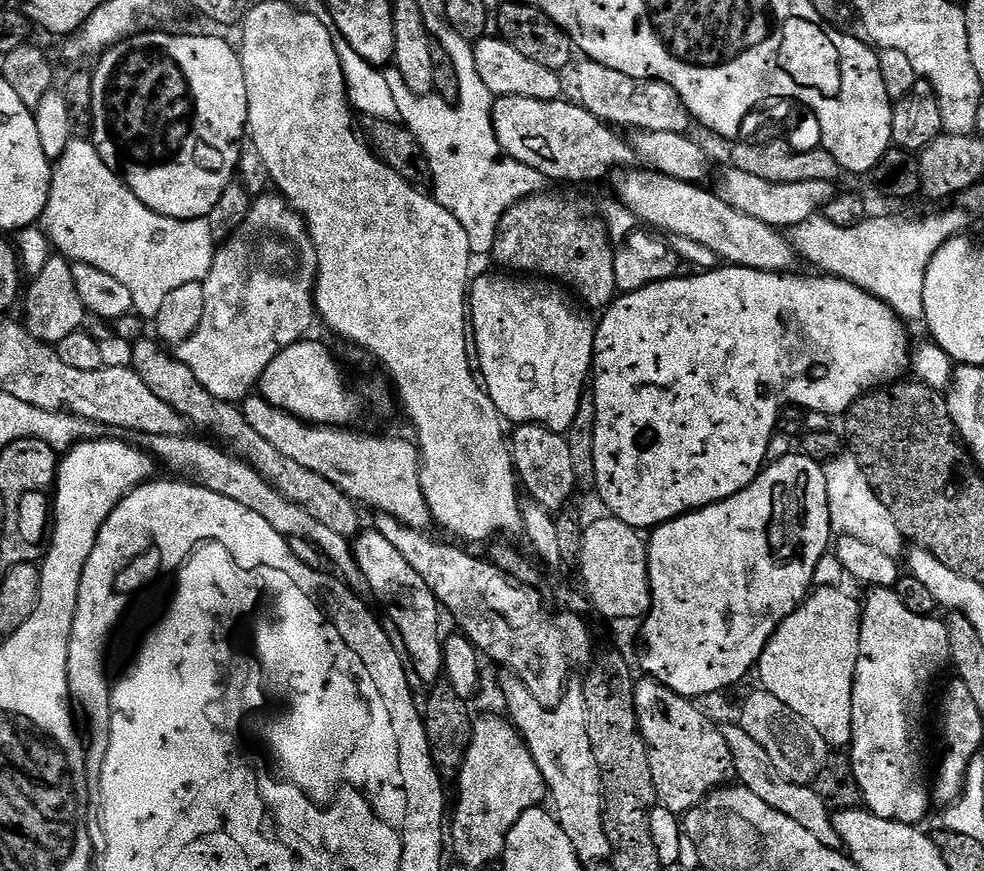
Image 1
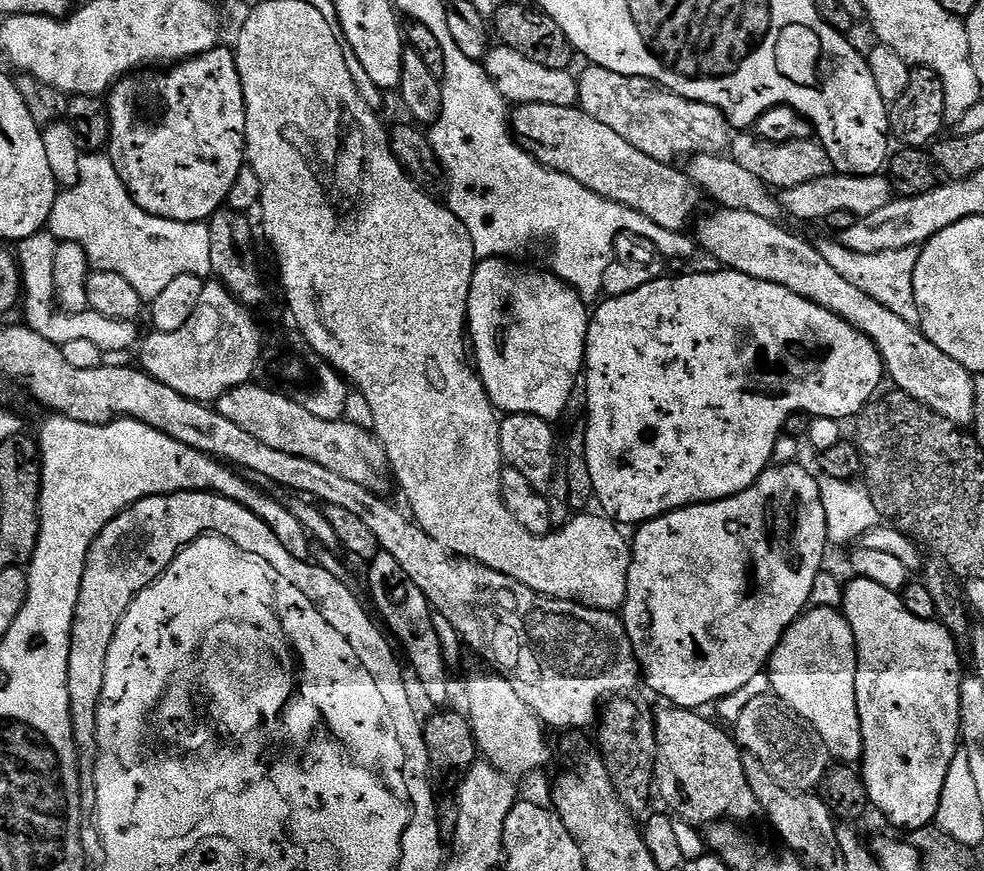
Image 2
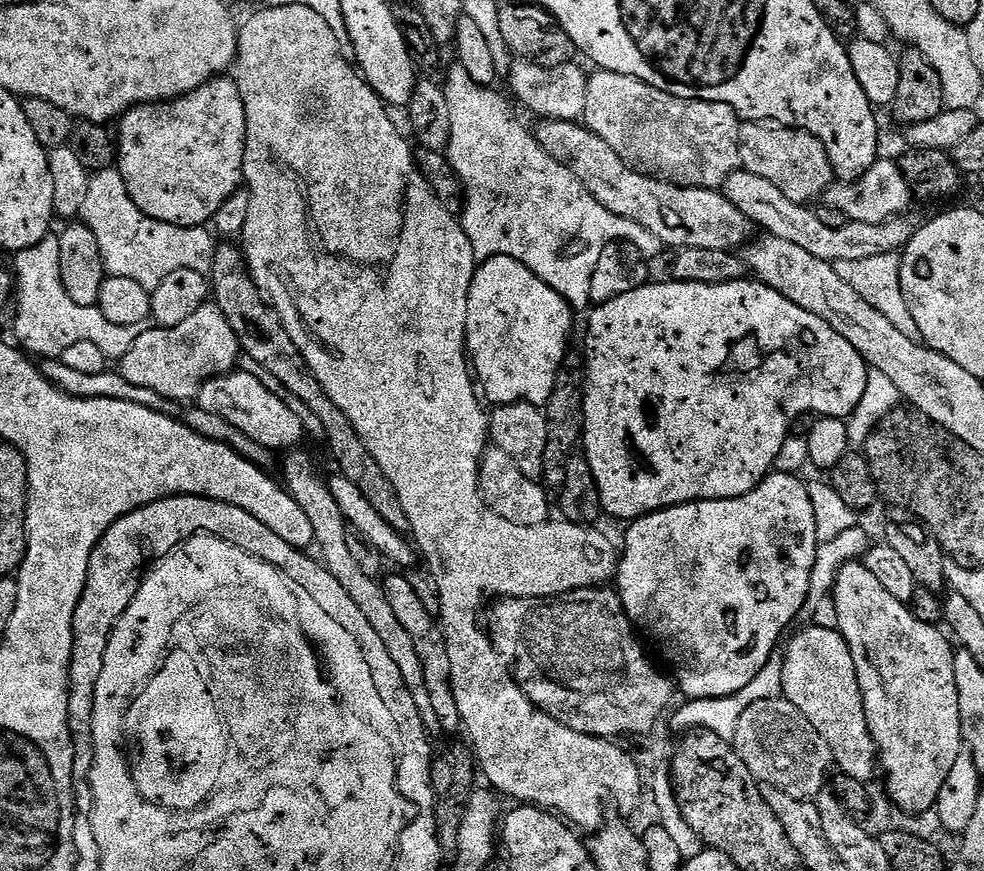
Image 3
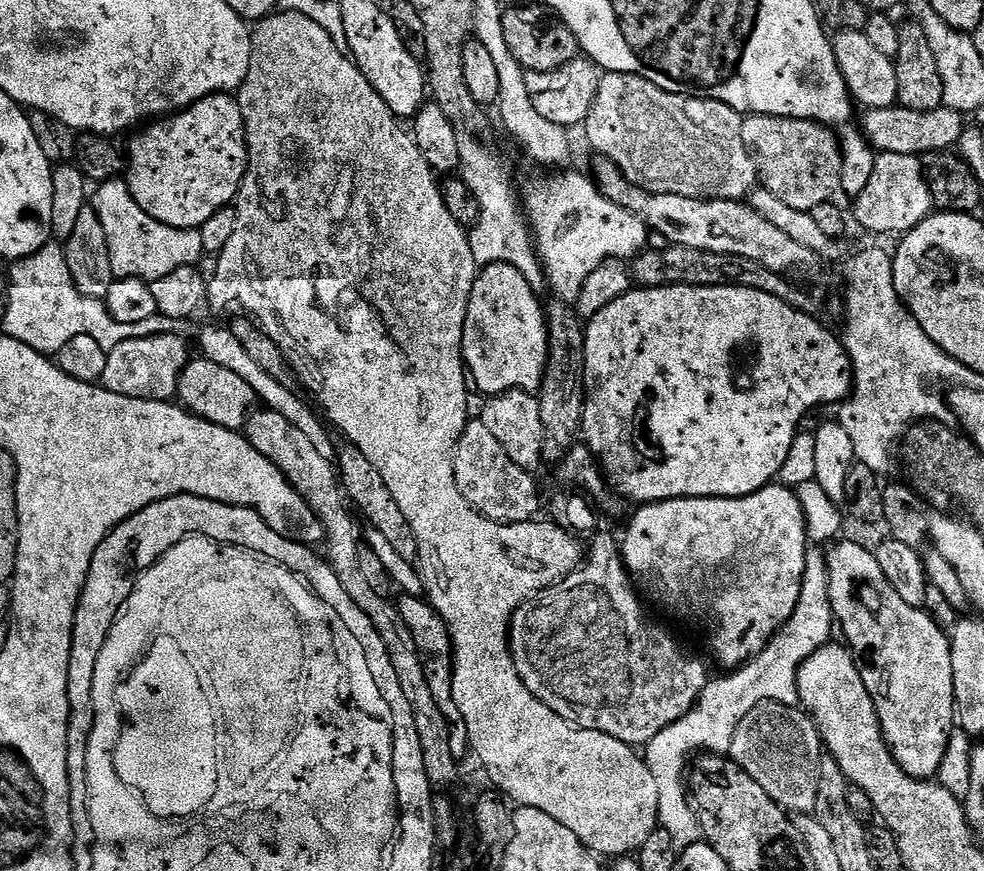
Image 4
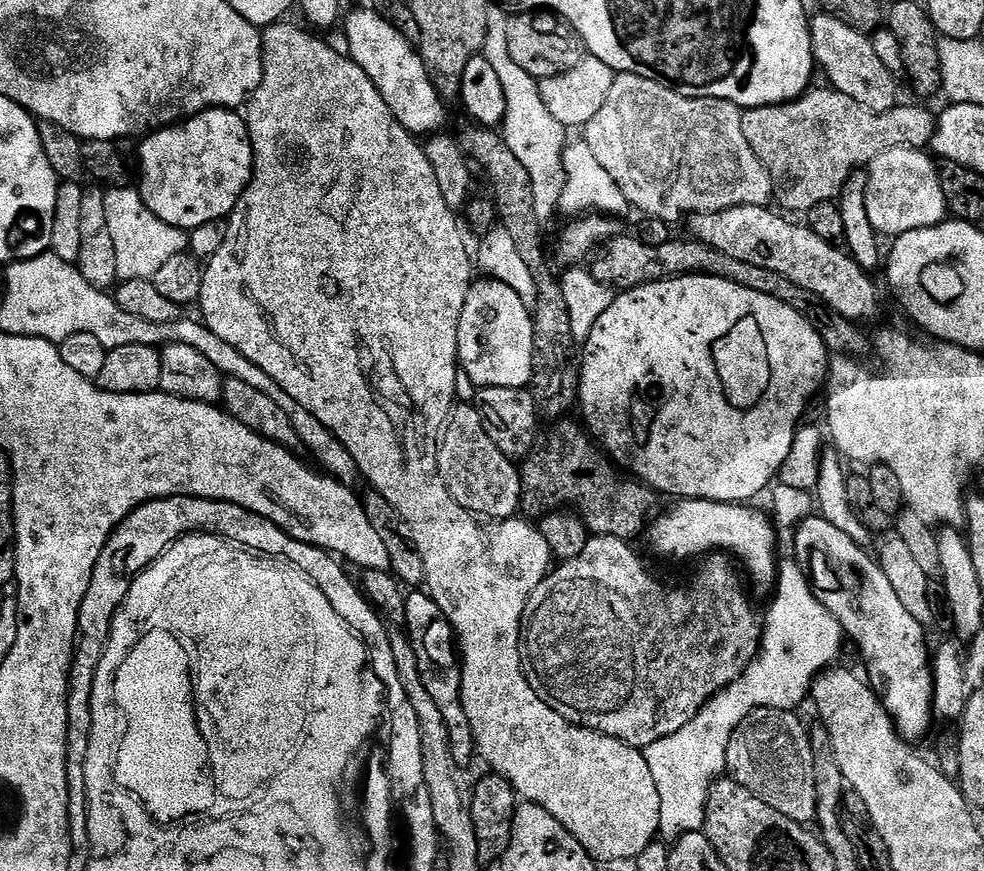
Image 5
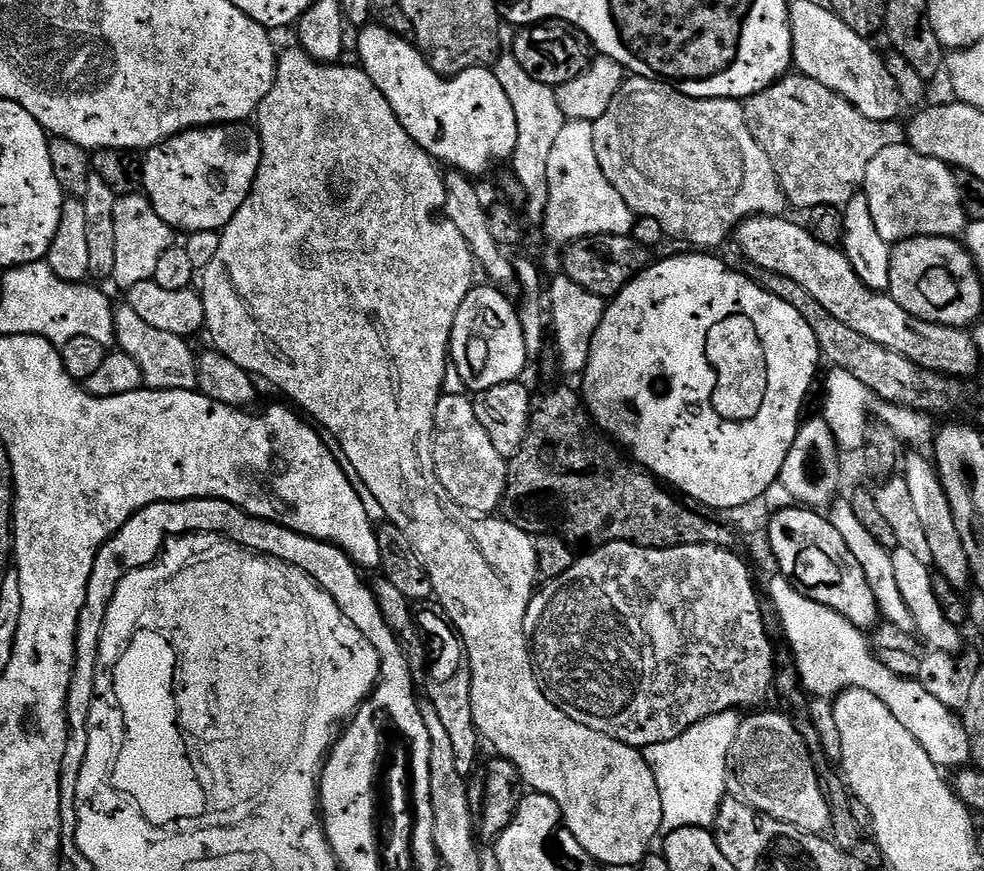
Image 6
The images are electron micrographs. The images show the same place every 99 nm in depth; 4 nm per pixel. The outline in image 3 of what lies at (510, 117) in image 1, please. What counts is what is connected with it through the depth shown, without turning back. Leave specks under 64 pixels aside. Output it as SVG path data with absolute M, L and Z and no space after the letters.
M541 119L534 128L536 140L554 158L562 162L618 218L630 218L638 226L646 226L650 234L655 234L669 249L697 248L698 250L740 250L749 243L754 232L752 221L742 214L733 202L727 200L723 191L714 188L680 188L668 180L647 176L639 168L632 167L598 134L594 134L583 123L575 120Z

